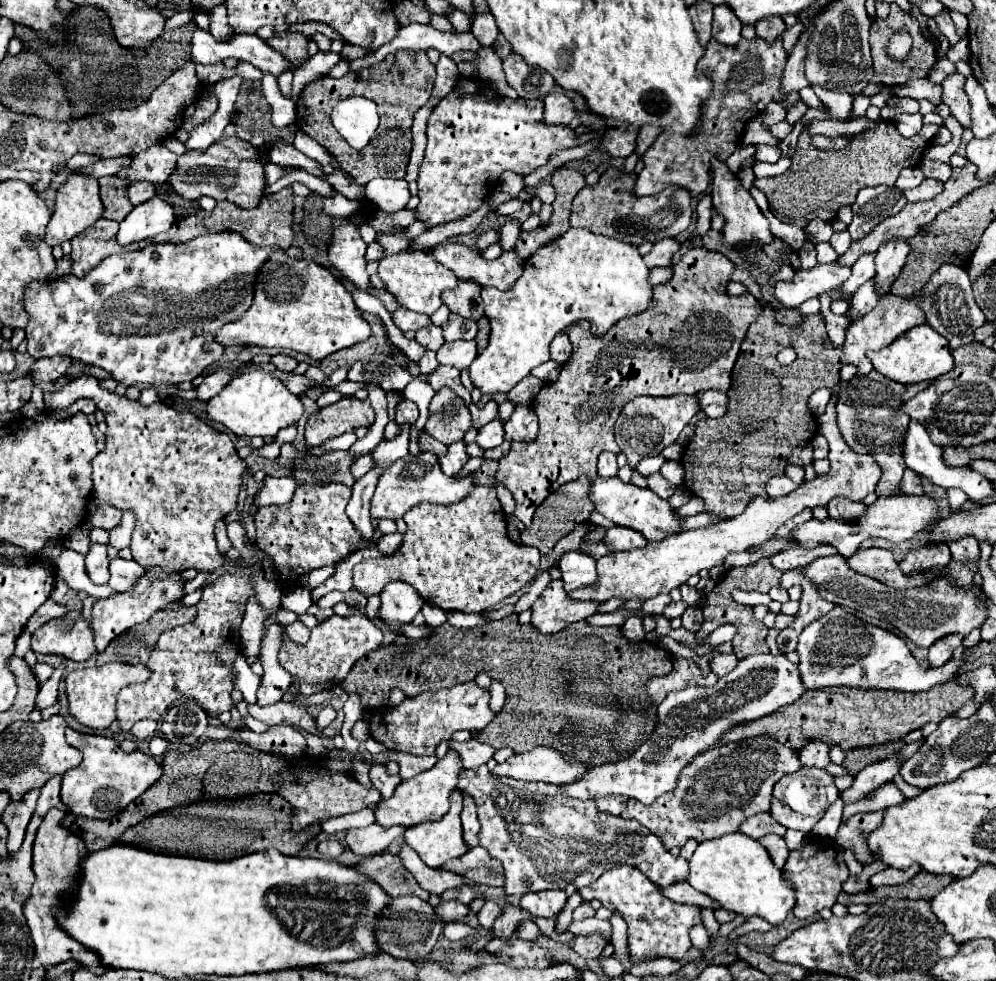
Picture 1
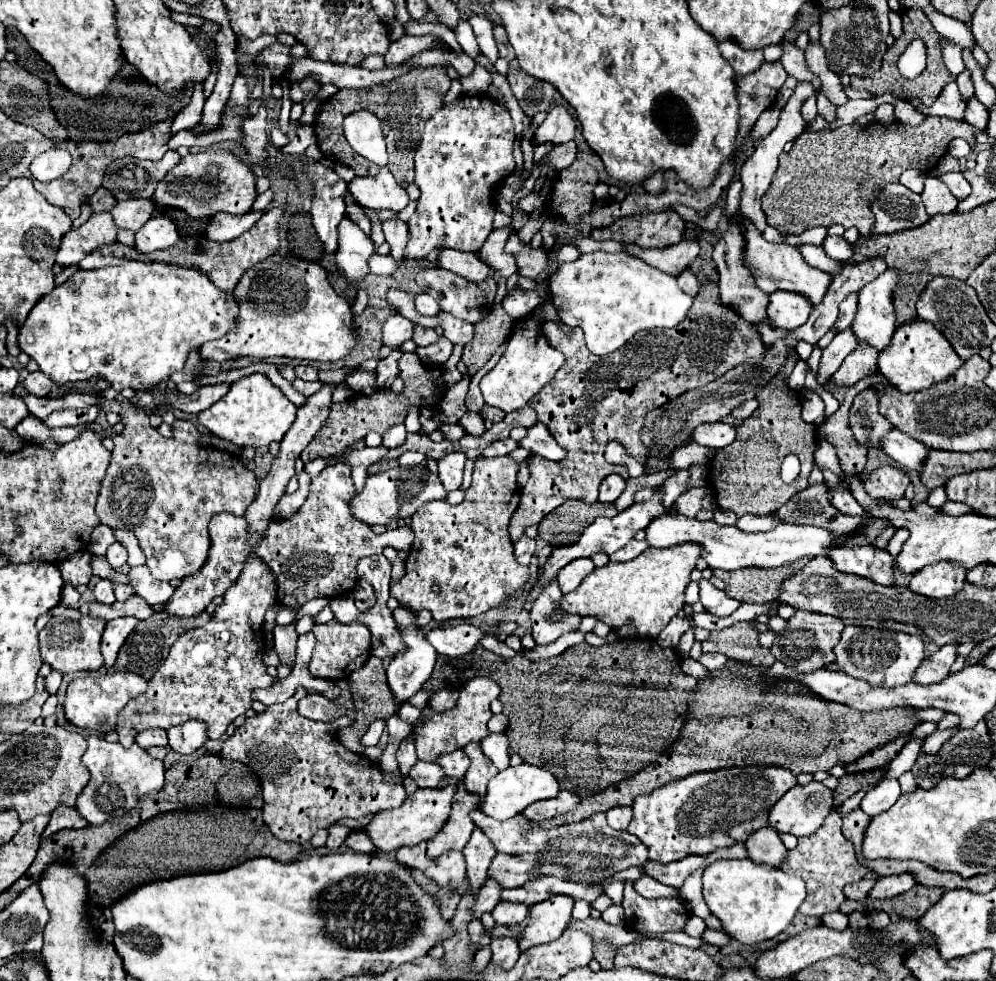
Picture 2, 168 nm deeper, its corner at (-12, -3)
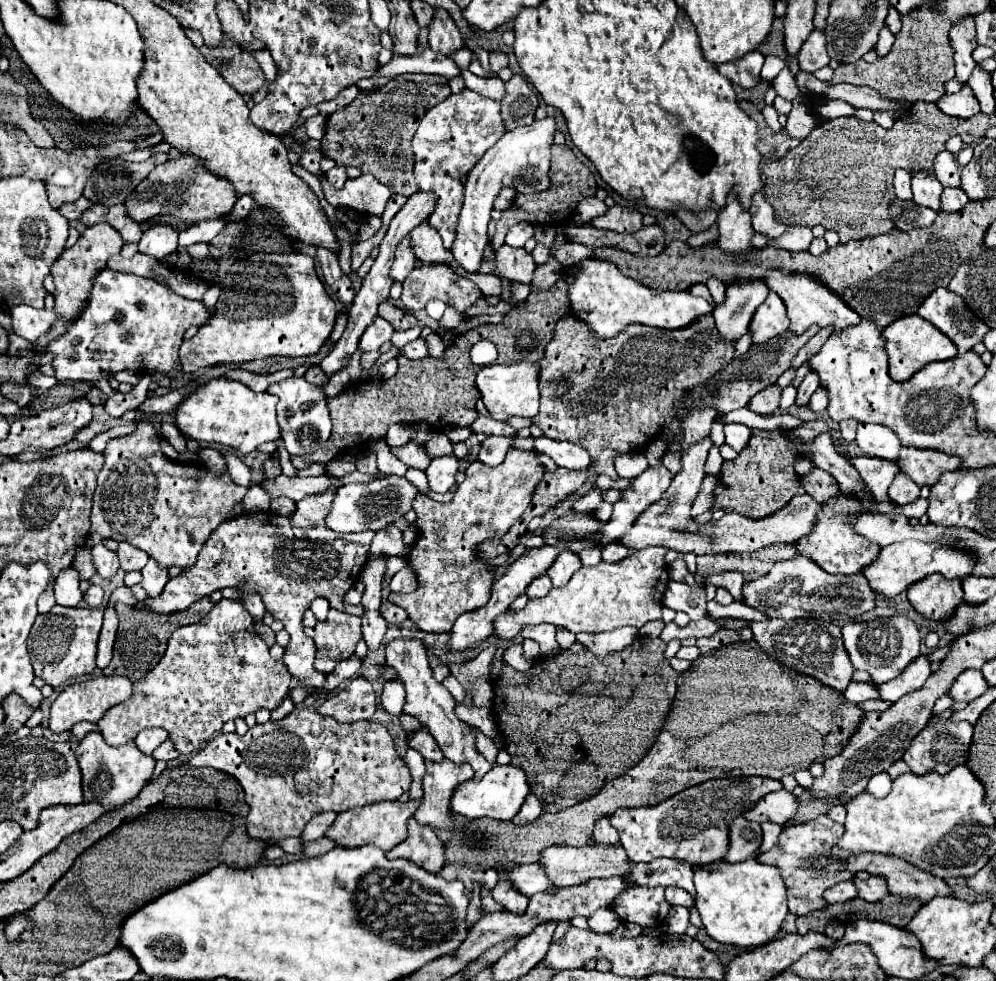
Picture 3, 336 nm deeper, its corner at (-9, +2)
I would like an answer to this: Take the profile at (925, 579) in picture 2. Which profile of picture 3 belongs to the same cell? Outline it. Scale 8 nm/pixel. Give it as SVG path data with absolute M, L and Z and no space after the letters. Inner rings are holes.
M931 574L921 582L915 582L907 590L909 604L923 618L933 622L945 622L953 616L955 608L963 602L961 580L941 578L941 574Z

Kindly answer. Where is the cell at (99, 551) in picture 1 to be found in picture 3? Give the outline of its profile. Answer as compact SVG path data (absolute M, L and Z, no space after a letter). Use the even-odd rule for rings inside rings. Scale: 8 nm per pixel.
M89 586L89 590L85 592L83 596L83 602L89 606L89 608L99 608L101 602L103 602L103 590L99 586Z

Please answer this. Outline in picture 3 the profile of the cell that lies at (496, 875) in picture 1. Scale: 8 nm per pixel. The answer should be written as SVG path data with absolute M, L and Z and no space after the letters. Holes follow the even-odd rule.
M549 846L543 850L539 860L549 880L559 886L579 886L581 882L587 882L591 878L611 878L611 876L625 876L629 874L629 858L625 856L625 850L621 846L615 848L603 848L603 846L583 846L583 848L565 848L565 846Z

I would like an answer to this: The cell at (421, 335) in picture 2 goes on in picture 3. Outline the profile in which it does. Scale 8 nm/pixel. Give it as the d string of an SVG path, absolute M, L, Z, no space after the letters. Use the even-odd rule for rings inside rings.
M385 300L381 302L379 306L379 316L389 320L389 324L393 324L395 330L407 330L411 328L413 324L417 324L417 318L413 314L409 314L405 308L393 304L391 300Z

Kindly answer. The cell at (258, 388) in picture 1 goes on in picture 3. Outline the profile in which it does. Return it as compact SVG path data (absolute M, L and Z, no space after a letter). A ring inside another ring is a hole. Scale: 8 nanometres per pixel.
M217 378L209 380L193 394L189 394L175 410L175 426L183 436L197 442L215 442L229 446L239 454L253 452L261 442L279 438L279 424L275 414L277 398L267 392L253 392L237 380Z

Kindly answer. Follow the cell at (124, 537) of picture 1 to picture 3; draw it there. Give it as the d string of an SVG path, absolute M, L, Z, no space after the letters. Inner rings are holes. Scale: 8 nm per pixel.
M97 544L91 548L91 554L93 554L93 566L97 570L97 574L101 578L113 578L117 568L119 568L119 562L117 562L117 554L107 550L103 544Z

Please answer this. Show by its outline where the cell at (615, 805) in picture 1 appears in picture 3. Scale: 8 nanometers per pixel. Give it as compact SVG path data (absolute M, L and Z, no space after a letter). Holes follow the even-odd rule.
M601 818L595 824L595 832L593 832L593 842L601 844L601 846L615 846L617 844L617 830L609 824L609 818Z

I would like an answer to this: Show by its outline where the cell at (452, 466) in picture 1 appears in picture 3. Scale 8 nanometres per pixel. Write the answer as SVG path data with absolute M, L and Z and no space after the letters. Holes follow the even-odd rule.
M441 456L441 458L433 458L431 466L425 470L427 480L429 480L429 488L433 492L451 492L453 484L455 484L455 474L457 474L457 458L451 456Z

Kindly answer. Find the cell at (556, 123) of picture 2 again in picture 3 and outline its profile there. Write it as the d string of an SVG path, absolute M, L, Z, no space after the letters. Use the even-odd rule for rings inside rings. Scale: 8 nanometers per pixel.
M545 118L545 120L535 120L531 126L515 128L487 150L487 154L477 162L473 172L467 174L465 182L465 198L463 198L463 208L459 214L457 222L457 240L451 246L451 252L457 260L457 264L469 272L469 274L479 274L479 266L483 262L483 250L489 242L487 238L487 224L491 220L491 210L493 202L499 196L503 188L515 188L517 194L531 196L537 192L545 192L551 186L549 170L551 170L551 144L553 144L553 134L555 134L555 120Z

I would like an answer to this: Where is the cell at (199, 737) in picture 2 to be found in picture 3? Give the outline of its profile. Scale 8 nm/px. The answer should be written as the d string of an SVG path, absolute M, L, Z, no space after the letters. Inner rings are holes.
M167 740L167 742L163 742L153 754L151 754L155 760L175 760L179 754L177 754L177 750L173 748L173 742L171 740Z

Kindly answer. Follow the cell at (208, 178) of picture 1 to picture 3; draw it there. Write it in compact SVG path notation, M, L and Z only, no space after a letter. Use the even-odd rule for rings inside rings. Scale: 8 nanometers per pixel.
M181 154L157 166L133 190L133 194L125 200L125 212L137 224L143 224L153 216L165 216L165 214L187 222L201 222L201 220L215 220L225 216L235 202L237 196L227 180L213 176L209 170L203 168L203 164L195 156Z

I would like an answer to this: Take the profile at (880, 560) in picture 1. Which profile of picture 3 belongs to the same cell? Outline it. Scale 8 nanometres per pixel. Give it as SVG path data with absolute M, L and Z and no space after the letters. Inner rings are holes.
M839 494L837 500L825 502L821 516L817 514L815 528L797 540L797 554L811 558L813 562L819 562L819 566L829 574L857 574L861 572L869 562L873 562L879 554L879 546L875 542L869 542L865 536L857 534L855 528L849 522L849 516L867 512L857 498L845 498L845 494ZM847 514L847 516L845 516Z

